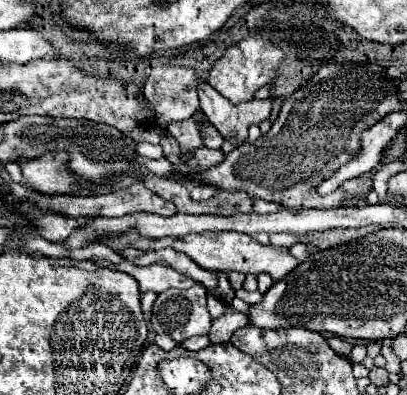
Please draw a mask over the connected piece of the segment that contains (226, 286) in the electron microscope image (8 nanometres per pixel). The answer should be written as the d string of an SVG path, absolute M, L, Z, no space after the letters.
M219 274L219 286L217 286L217 290L215 290L213 296L217 296L225 304L229 304L235 298L235 290L231 288L231 284L227 280L227 274Z

